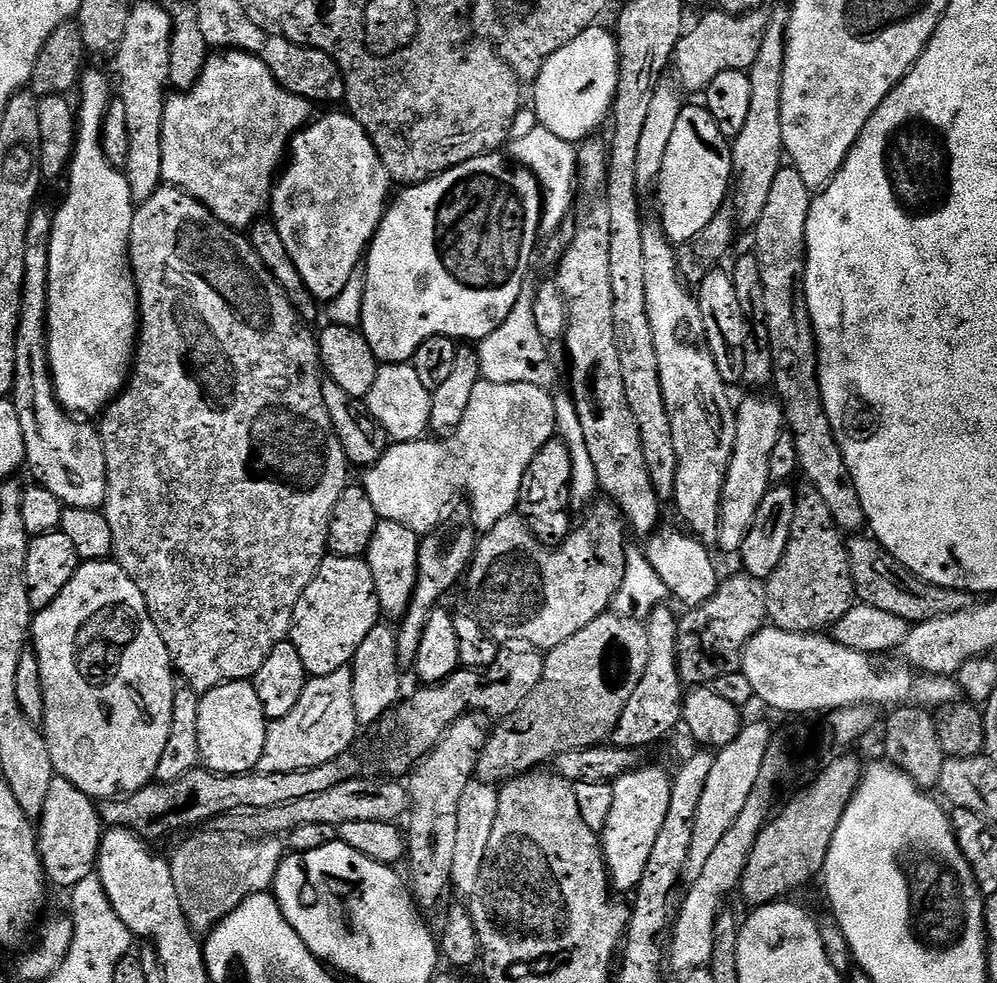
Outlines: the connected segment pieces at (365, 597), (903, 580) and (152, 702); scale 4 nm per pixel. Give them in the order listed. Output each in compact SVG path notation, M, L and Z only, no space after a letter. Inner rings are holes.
M328 554L294 606L290 639L309 677L325 676L351 665L358 646L362 646L366 634L376 628L380 619L374 574L370 574L367 559Z
M856 534L847 541L847 546L856 599L861 604L869 604L877 610L887 610L890 614L907 620L912 626L930 622L934 618L946 618L973 607L973 593L927 584L921 576L916 576L906 566L899 564L875 538Z
M112 558L81 563L74 578L66 582L66 590L62 590L62 594L58 594L58 598L54 598L50 606L35 613L30 640L34 645L38 666L42 670L42 698L46 706L42 731L46 746L50 750L53 773L66 778L71 784L78 786L78 790L82 790L97 802L136 792L139 788L153 783L158 770L158 762L162 759L162 749L166 747L166 742L170 738L170 722L174 718L174 694L178 687L178 680L174 675L172 659L166 650L166 642L162 642L162 634L158 634L146 610L146 598L142 598L142 590L138 590L138 586L128 577L126 570L122 570L122 566Z

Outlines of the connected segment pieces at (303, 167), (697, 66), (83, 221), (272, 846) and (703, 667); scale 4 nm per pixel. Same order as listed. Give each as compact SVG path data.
M341 110L341 112L328 112L325 116L319 116L317 115L311 122L305 124L295 136L291 137L290 151L286 156L286 167L279 173L278 179L272 185L270 216L275 223L278 234L281 235L282 242L285 243L286 250L289 251L290 258L293 259L294 265L298 268L298 274L302 276L302 280L305 282L305 286L310 294L317 302L330 302L342 292L346 282L350 280L350 274L356 272L365 259L368 246L372 243L374 234L378 230L378 226L382 222L384 213L390 203L390 195L388 196L390 177L386 166L382 162L382 158L378 154L378 150L374 146L374 142L370 142L366 130L362 130L362 126L353 116L344 110Z
M761 6L754 12L733 14L723 10L708 12L696 25L689 27L681 36L676 53L672 56L674 72L680 79L679 87L685 93L703 93L704 89L718 78L718 74L726 74L726 70L747 72L754 66L754 58L758 58L758 49L762 46L762 38L766 35L766 26L770 15L767 7Z
M85 71L79 79L79 92L76 140L66 173L68 193L52 218L48 274L48 371L52 374L56 400L65 412L80 418L96 418L124 391L138 343L136 280L128 262L130 226L136 208L123 171L110 166L102 154L100 130L101 118L110 99L108 80L100 72Z
M209 830L205 836L194 834L173 856L170 856L174 890L178 890L178 902L188 919L189 926L197 934L207 934L227 918L232 911L246 898L259 892L268 892L276 883L276 871L281 860L286 855L286 844L280 838L265 838L263 840L241 839L233 842L227 835L215 830Z
M748 573L738 574L726 581L723 579L706 603L689 609L689 613L679 619L680 636L676 652L680 681L685 687L708 686L722 674L739 671L745 646L767 625L767 585Z

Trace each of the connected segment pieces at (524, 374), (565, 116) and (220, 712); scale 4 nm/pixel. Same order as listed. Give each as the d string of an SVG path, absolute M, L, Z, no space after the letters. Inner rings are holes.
M528 273L522 282L522 288L518 294L518 299L514 304L514 308L510 310L506 320L500 324L499 328L494 330L492 335L488 335L486 339L479 341L477 345L477 356L479 358L479 368L481 379L490 382L496 382L498 385L510 385L514 382L524 382L527 385L538 386L540 389L551 391L556 382L556 372L548 360L548 344L544 341L538 332L538 326L534 321L534 299L537 297L539 288L539 279L536 280L535 273Z
M593 26L586 29L574 42L562 46L542 66L538 78L531 85L532 104L536 107L536 120L538 124L556 134L558 138L571 142L583 142L593 135L592 132L600 123L609 119L612 110L612 99L616 97L616 87L618 86L618 70L620 69L620 59L616 49L616 38L611 31L608 32L601 26Z
M232 680L200 697L198 744L201 765L221 776L237 776L255 771L264 756L268 721L251 681ZM210 725L218 728L210 728Z

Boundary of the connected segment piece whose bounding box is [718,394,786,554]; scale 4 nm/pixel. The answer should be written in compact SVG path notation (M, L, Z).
M768 394L748 395L752 396L746 397L742 402L739 401L736 410L734 454L730 458L720 507L718 548L724 552L732 552L732 554L739 553L742 542L746 542L746 534L754 522L754 514L758 514L758 506L762 506L762 498L766 498L772 484L770 454L773 453L778 438L786 432L784 409L779 399L771 395L770 397L764 396Z

